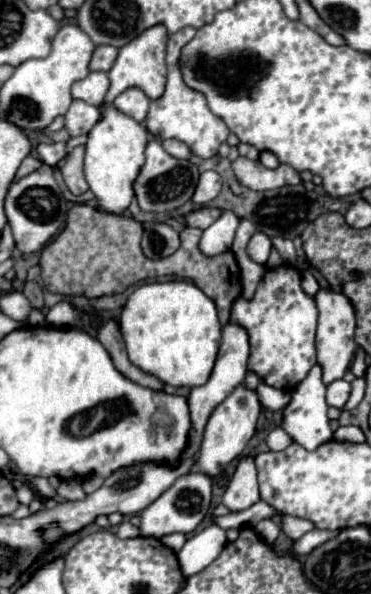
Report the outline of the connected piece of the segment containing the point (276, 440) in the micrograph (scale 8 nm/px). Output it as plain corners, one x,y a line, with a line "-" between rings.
277,426
275,430
271,430
271,432
267,434
265,442
267,442
267,446
269,446
271,452
281,452
281,450
285,450
285,448
293,442
293,438
291,438
281,426

